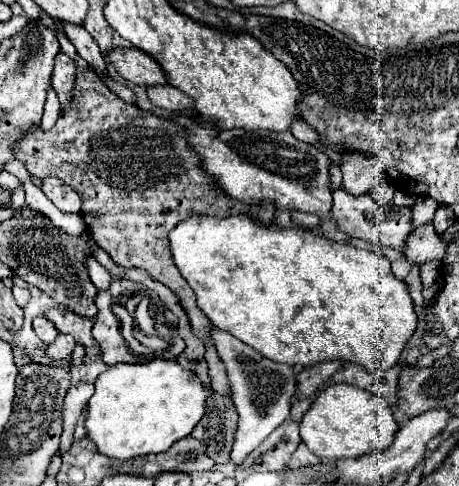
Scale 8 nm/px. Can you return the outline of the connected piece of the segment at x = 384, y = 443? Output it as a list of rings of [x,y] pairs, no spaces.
[[[352,384],[326,386],[300,422],[302,442],[322,462],[332,462],[340,458],[356,458],[362,454],[370,454],[372,450],[386,450],[396,430],[398,430],[398,424],[386,400],[376,396],[374,392],[362,390]]]

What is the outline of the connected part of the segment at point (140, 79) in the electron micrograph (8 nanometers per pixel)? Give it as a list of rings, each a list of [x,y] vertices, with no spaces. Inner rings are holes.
[[[116,48],[110,52],[110,60],[128,82],[134,82],[138,86],[168,84],[168,76],[160,68],[160,64],[154,58],[150,58],[150,54],[138,48]]]

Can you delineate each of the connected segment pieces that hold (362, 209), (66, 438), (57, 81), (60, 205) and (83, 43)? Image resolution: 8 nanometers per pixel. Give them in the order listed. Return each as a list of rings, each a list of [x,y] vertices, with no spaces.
[[[344,188],[334,190],[334,206],[332,206],[332,218],[338,222],[338,226],[350,234],[352,238],[362,238],[370,244],[384,244],[394,250],[404,250],[408,236],[412,234],[412,206],[394,206],[390,210],[382,210],[372,194],[350,194]]]
[[[80,382],[80,384],[74,384],[70,386],[66,398],[64,398],[64,432],[62,432],[62,444],[60,444],[60,454],[64,454],[70,444],[72,444],[72,432],[74,432],[74,424],[78,422],[86,402],[90,400],[90,396],[94,394],[94,386],[92,384],[86,384],[86,382]]]
[[[60,52],[56,56],[56,70],[54,70],[54,78],[52,78],[52,86],[60,100],[60,108],[66,108],[72,102],[76,72],[78,72],[78,68],[76,68],[74,60],[68,58],[64,52]]]
[[[48,176],[42,180],[42,192],[52,200],[52,204],[62,212],[80,212],[82,210],[82,198],[74,188],[70,188],[60,178]]]
[[[62,24],[66,36],[70,38],[70,42],[76,46],[78,54],[92,66],[92,68],[100,68],[102,72],[106,72],[106,64],[104,58],[100,54],[98,44],[92,40],[92,36],[82,28],[82,26],[72,26],[72,24]]]

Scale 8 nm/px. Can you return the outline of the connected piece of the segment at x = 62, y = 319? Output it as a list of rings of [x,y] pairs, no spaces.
[[[54,308],[46,314],[46,318],[52,320],[52,324],[56,324],[60,332],[74,336],[76,342],[86,348],[88,356],[100,356],[102,354],[100,344],[96,344],[92,332],[90,332],[92,330],[92,320],[88,320],[84,316],[78,316],[74,312],[66,310],[66,308]]]

